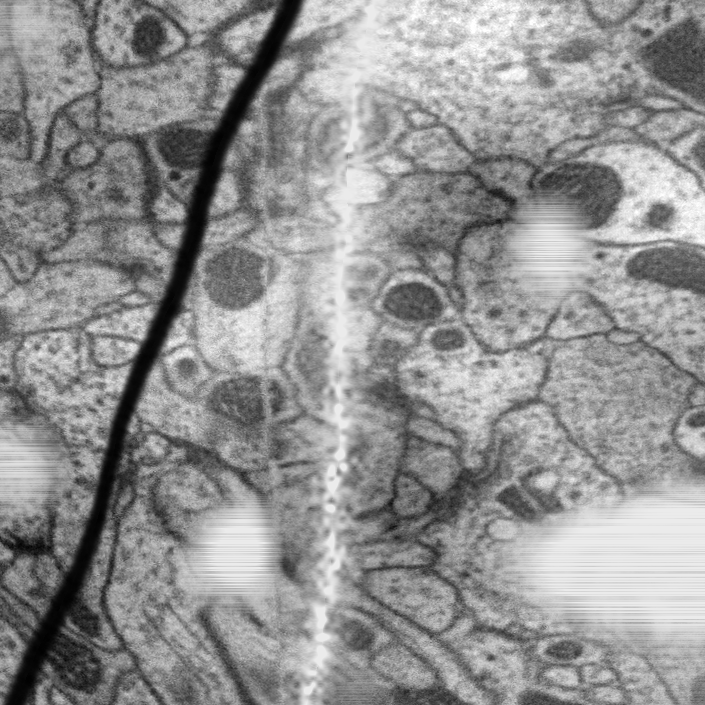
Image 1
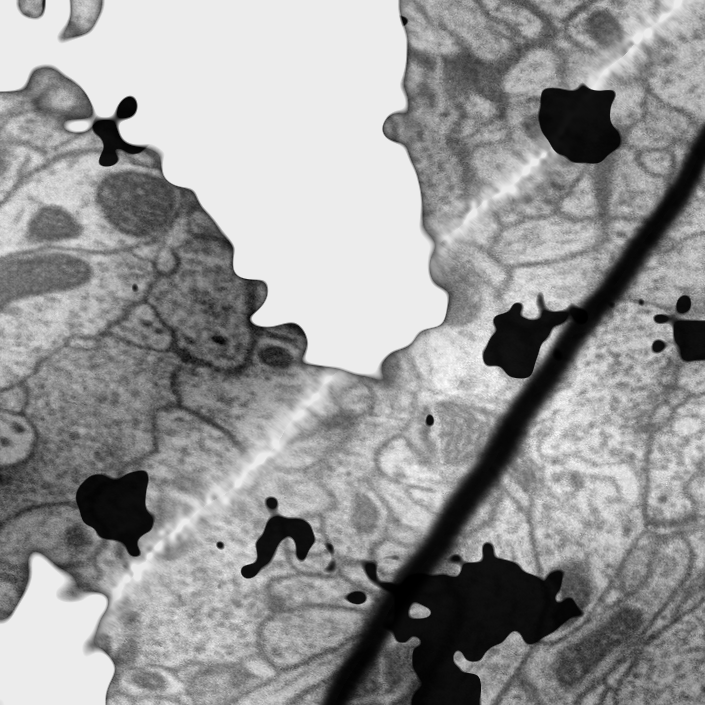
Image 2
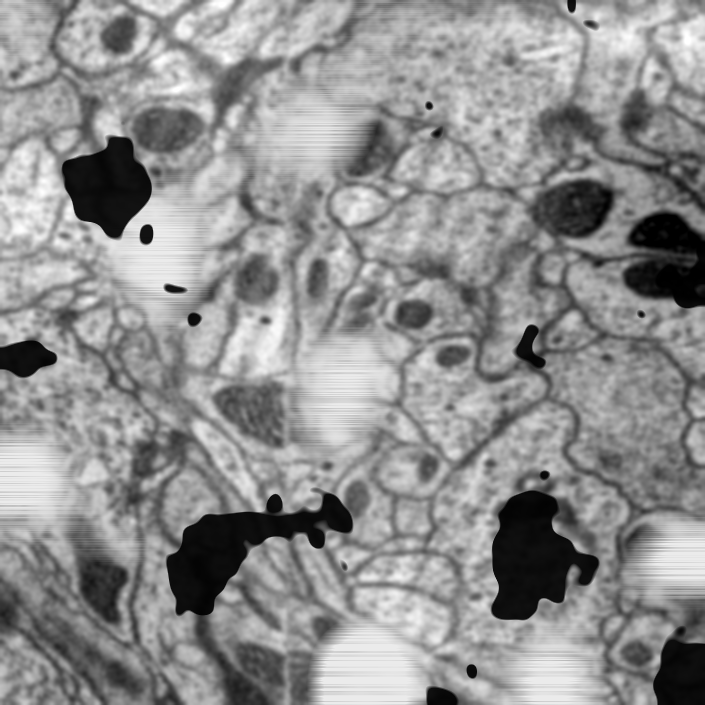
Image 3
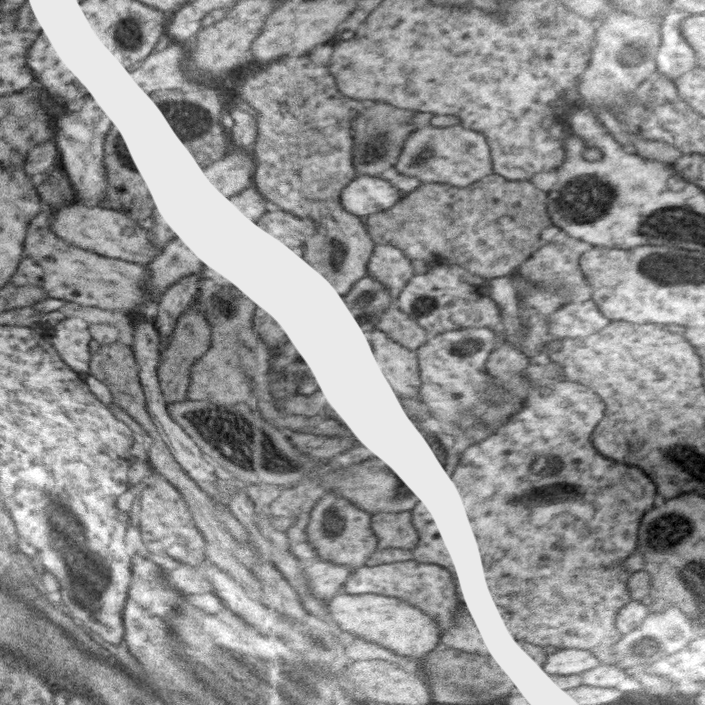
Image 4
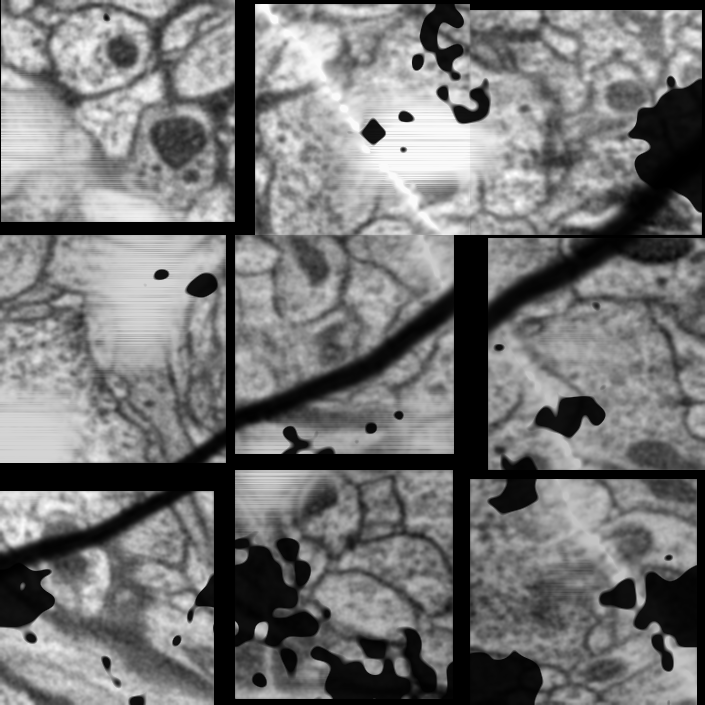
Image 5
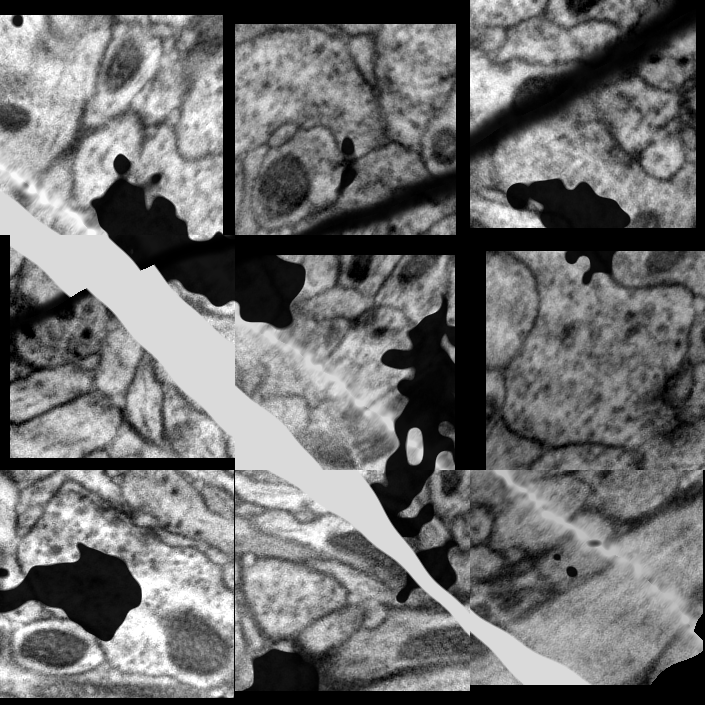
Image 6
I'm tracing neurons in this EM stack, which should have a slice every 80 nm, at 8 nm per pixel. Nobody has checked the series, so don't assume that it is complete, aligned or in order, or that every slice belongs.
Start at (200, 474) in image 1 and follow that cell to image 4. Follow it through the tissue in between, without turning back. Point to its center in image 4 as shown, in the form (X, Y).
(166, 526)

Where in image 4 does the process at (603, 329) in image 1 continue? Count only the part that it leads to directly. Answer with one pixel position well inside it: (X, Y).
(584, 319)

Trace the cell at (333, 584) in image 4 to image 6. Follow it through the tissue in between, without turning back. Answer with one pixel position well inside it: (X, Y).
(472, 525)

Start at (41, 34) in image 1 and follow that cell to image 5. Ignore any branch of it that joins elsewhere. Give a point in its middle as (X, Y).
(22, 43)

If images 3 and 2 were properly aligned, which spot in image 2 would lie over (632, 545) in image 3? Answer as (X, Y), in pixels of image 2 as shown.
(90, 543)

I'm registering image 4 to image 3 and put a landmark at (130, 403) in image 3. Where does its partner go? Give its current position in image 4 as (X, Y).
(113, 415)

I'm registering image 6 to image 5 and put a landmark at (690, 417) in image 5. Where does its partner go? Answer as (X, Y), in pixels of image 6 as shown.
(654, 165)

